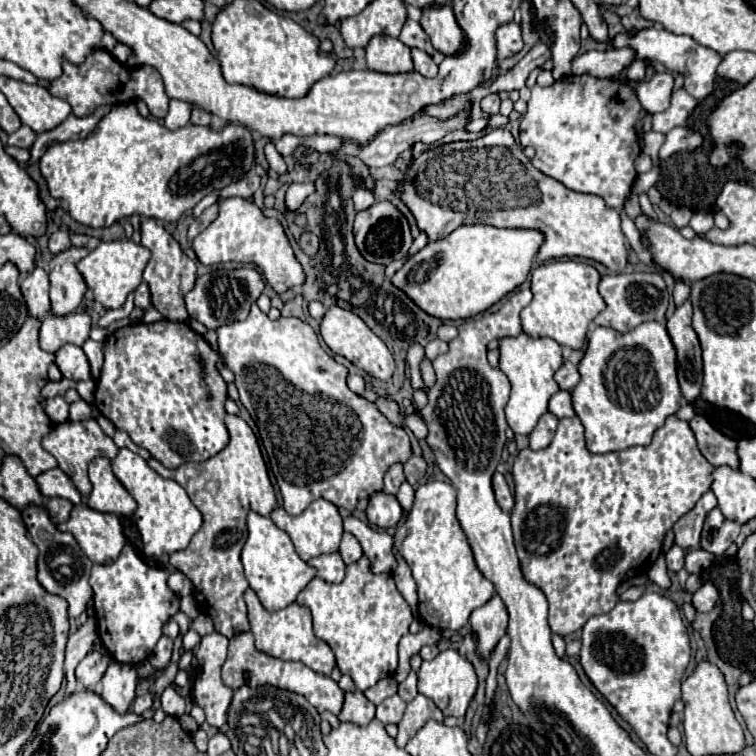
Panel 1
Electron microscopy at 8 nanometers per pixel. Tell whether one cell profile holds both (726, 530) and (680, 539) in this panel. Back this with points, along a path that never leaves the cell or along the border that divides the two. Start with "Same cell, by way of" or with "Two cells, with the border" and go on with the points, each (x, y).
Two cells, with the border (699, 547), (703, 523), (705, 522), (707, 513), (710, 513), (711, 509), (714, 509), (716, 506), (718, 506)

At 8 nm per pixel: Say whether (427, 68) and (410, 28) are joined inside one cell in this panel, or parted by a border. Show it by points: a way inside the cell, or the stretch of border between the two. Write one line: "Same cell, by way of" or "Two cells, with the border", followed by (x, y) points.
Two cells, with the border (412, 50), (414, 48), (420, 49), (421, 51), (425, 51), (427, 55), (432, 56)

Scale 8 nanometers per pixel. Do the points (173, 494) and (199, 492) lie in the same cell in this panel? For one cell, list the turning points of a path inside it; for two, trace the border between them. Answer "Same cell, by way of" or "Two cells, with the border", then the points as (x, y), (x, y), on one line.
Two cells, with the border (147, 461), (149, 467), (161, 477), (181, 485), (191, 498), (193, 505), (201, 512), (202, 527), (195, 533), (189, 546), (186, 548)

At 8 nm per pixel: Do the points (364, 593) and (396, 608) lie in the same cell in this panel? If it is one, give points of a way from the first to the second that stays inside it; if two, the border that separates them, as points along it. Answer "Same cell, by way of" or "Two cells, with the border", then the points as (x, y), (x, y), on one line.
Same cell, by way of (382, 595)

